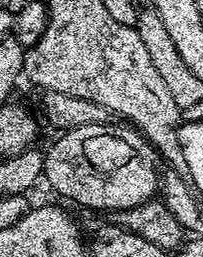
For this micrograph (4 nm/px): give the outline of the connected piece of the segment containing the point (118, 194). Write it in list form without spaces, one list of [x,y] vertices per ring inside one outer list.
[[[120,122],[92,123],[82,127],[73,127],[70,131],[58,134],[57,140],[44,152],[44,182],[50,183],[59,194],[81,207],[90,207],[93,211],[106,213],[111,210],[123,210],[129,206],[152,200],[159,191],[159,175],[153,164],[155,151],[148,139],[138,133],[132,126]]]

